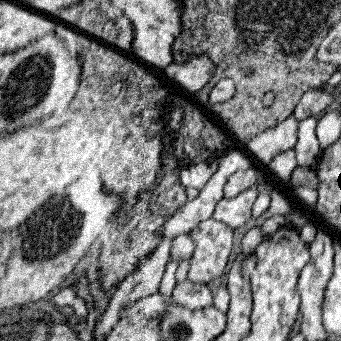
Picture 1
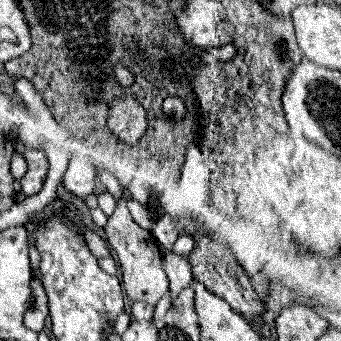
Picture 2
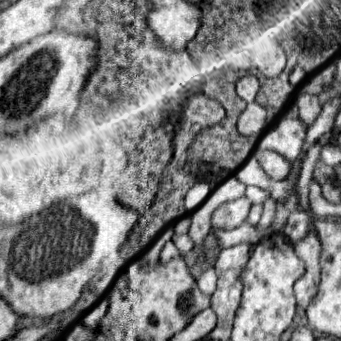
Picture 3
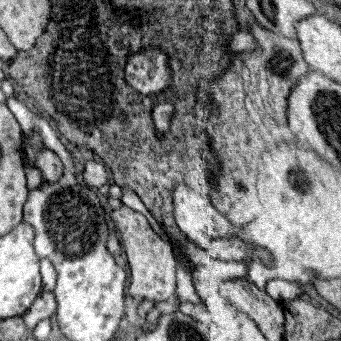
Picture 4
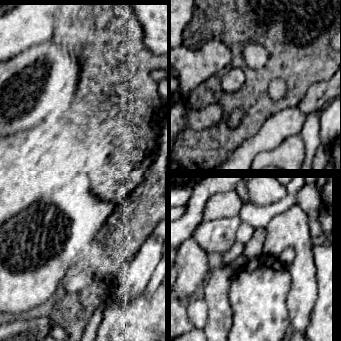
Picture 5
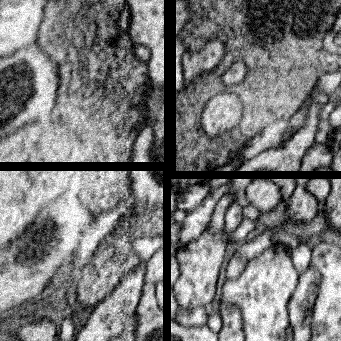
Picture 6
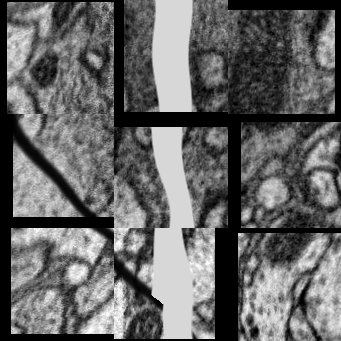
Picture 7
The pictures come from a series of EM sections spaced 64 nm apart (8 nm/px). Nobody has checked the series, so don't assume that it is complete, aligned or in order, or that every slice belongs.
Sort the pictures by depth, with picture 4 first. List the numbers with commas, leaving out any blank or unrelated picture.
4, 7, 2, 6, 1, 5, 3

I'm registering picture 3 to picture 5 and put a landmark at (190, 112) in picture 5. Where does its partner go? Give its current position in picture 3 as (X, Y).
(205, 108)

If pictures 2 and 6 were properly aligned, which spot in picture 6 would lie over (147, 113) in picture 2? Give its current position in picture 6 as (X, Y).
(202, 110)

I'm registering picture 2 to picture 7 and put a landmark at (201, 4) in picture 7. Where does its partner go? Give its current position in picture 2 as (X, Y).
(166, 3)

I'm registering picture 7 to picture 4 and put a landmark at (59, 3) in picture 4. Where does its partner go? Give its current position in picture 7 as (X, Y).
(287, 19)

